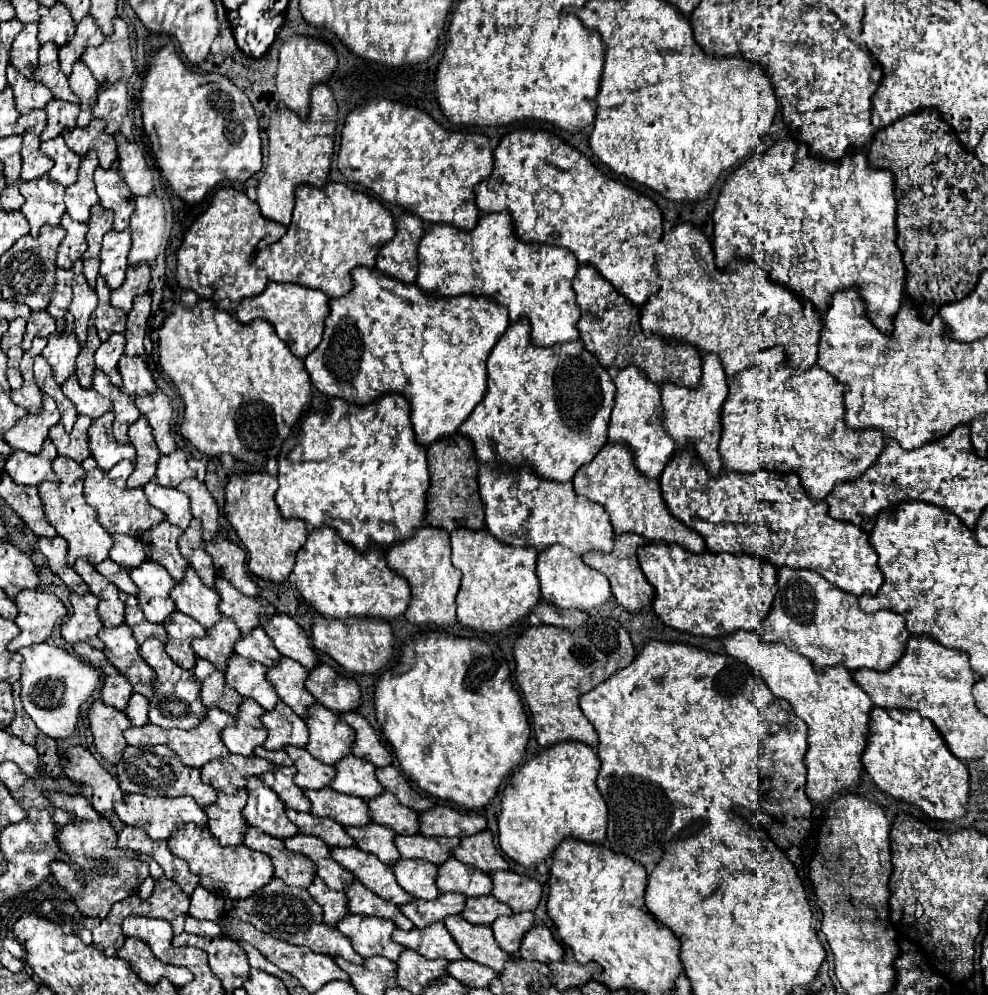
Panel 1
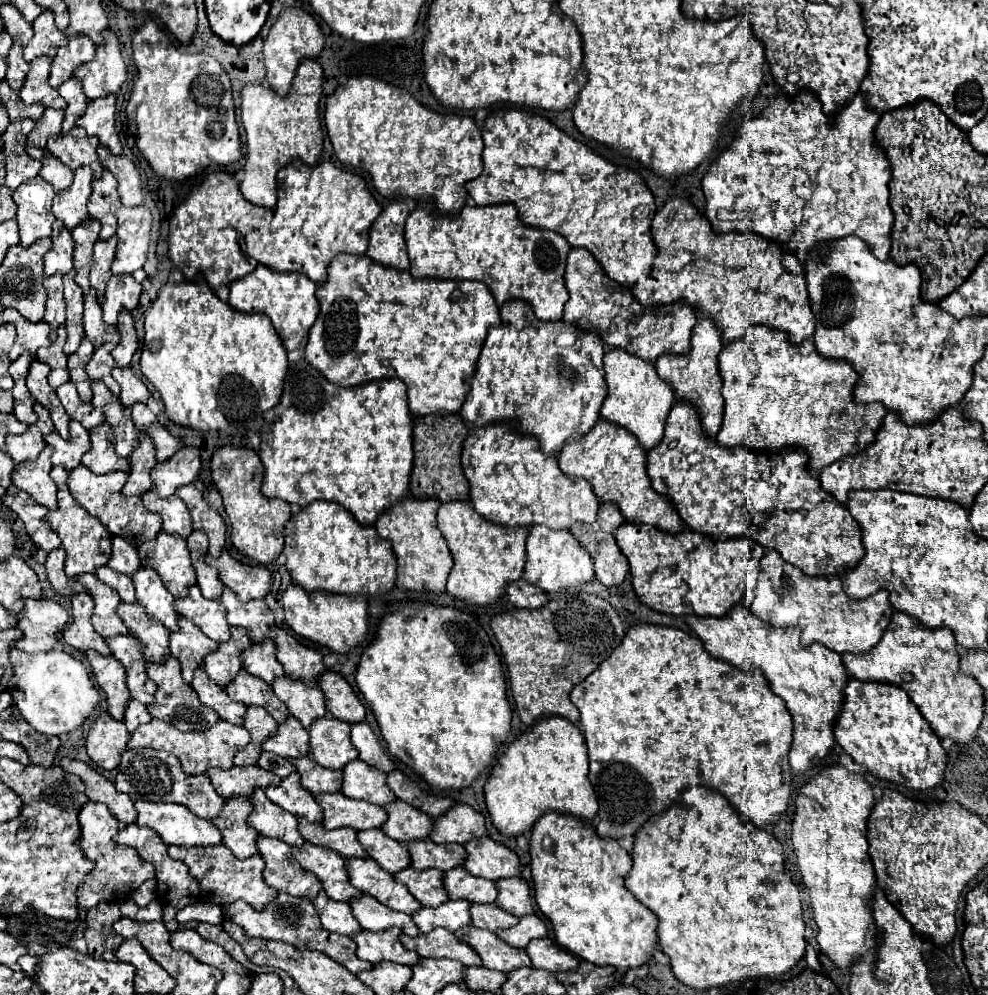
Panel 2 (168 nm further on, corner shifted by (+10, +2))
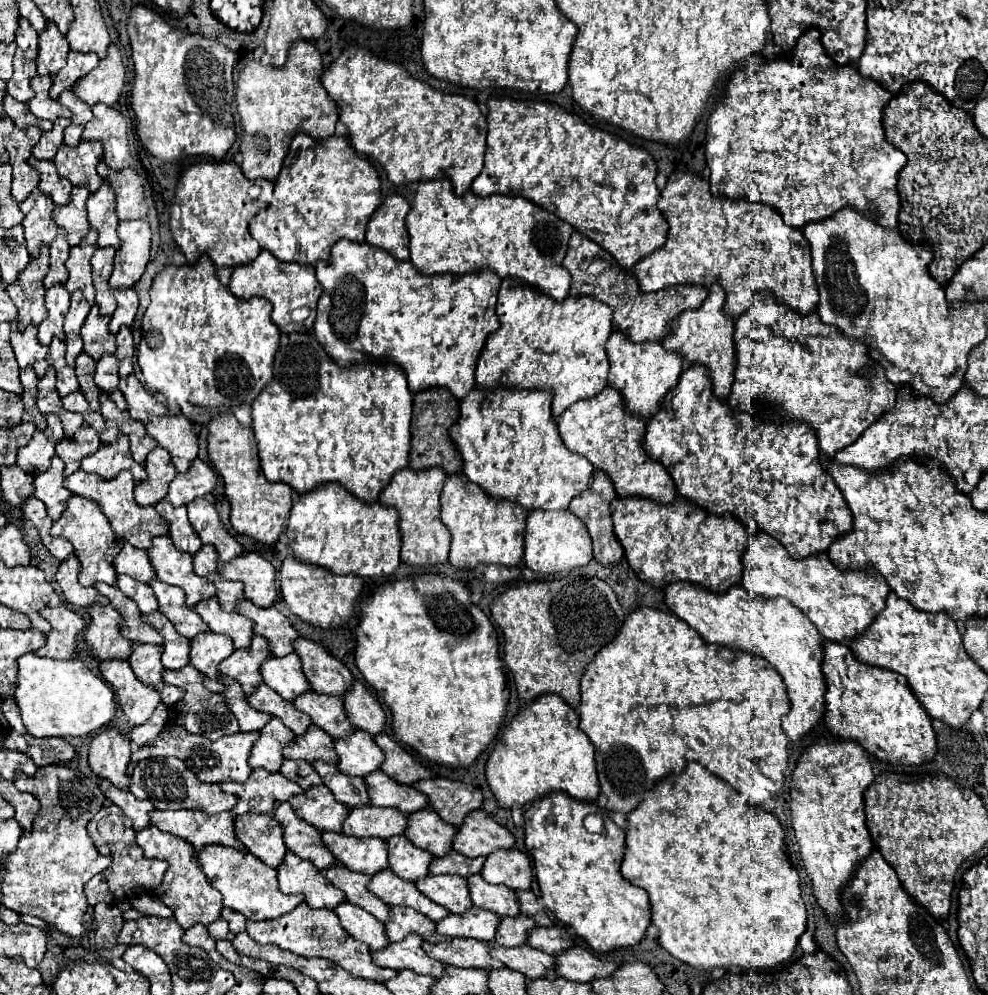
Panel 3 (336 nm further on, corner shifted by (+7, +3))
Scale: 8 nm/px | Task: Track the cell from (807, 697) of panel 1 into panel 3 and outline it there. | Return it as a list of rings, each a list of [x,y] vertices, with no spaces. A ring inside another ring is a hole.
[[[675,582],[665,588],[665,602],[681,620],[685,620],[701,638],[709,644],[721,644],[727,648],[745,650],[749,654],[765,658],[783,678],[787,696],[791,700],[791,712],[783,720],[783,730],[791,742],[803,740],[817,728],[825,714],[825,676],[823,676],[823,638],[809,618],[803,616],[785,598],[761,600],[745,592],[741,584],[723,594],[713,594],[701,586],[689,582]]]

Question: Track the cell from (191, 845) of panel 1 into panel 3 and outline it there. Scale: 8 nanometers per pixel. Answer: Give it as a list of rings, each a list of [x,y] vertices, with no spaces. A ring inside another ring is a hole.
[[[207,846],[195,852],[197,864],[209,878],[209,884],[223,894],[223,906],[241,912],[249,920],[269,920],[287,914],[291,908],[301,904],[301,896],[289,896],[277,890],[277,870],[263,864],[249,852],[239,852],[225,846]]]

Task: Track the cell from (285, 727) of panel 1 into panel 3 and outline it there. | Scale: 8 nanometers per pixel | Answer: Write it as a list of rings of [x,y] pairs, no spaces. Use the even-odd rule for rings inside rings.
[[[311,724],[305,732],[305,736],[297,736],[293,742],[289,742],[283,748],[285,758],[291,760],[323,760],[329,764],[337,762],[337,754],[333,750],[333,738],[329,738],[321,728]]]

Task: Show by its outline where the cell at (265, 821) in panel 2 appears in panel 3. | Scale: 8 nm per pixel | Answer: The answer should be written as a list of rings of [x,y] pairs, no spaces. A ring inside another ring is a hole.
[[[277,802],[273,810],[273,818],[281,824],[285,844],[293,854],[313,862],[319,870],[329,868],[333,866],[333,862],[337,862],[331,856],[331,852],[327,852],[327,848],[321,844],[321,832],[311,824],[307,824],[305,820],[301,820],[293,812],[289,802]]]

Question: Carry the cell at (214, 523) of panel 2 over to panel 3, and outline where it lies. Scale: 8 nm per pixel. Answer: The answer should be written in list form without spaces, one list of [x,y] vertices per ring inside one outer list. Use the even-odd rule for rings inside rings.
[[[195,498],[187,504],[189,522],[199,534],[203,544],[213,544],[217,548],[219,560],[229,562],[243,554],[243,546],[227,532],[225,524],[219,520],[219,514],[211,502],[205,498]]]

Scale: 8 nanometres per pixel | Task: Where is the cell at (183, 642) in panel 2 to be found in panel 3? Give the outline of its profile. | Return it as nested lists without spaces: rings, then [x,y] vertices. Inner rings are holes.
[[[201,632],[191,640],[189,660],[203,674],[203,684],[209,692],[221,692],[225,688],[225,684],[219,682],[221,676],[217,672],[217,666],[233,652],[233,642],[225,634]]]

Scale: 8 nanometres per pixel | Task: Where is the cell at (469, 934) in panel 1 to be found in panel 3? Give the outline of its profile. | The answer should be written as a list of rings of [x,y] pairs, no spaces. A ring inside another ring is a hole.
[[[491,944],[489,952],[493,958],[503,962],[507,968],[521,972],[527,978],[557,978],[555,968],[553,968],[555,960],[549,954],[541,950],[533,950],[527,944],[513,946],[513,948]]]

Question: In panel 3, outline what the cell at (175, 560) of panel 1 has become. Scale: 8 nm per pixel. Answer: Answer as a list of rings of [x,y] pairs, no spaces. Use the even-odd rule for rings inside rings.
[[[167,534],[153,538],[147,554],[159,580],[183,588],[189,608],[193,608],[203,598],[215,596],[213,584],[193,572],[193,556],[189,552],[177,550]]]

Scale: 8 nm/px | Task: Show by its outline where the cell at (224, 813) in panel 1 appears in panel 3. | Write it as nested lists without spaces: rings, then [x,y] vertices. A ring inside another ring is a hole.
[[[245,812],[235,818],[235,836],[247,852],[257,854],[265,864],[277,868],[287,848],[283,842],[281,826],[271,814]]]

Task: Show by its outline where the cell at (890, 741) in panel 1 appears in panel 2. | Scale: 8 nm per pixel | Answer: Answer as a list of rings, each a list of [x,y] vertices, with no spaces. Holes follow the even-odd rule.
[[[848,677],[844,689],[844,705],[840,717],[834,723],[834,737],[840,743],[840,747],[854,757],[856,763],[866,765],[868,771],[878,779],[888,779],[908,789],[932,789],[942,781],[942,773],[946,767],[946,753],[940,745],[940,739],[934,735],[930,725],[926,725],[926,719],[918,713],[918,707],[910,701],[908,693],[902,691],[902,687],[890,683],[864,683],[854,677]],[[888,711],[900,711],[900,713],[896,713],[888,721]]]

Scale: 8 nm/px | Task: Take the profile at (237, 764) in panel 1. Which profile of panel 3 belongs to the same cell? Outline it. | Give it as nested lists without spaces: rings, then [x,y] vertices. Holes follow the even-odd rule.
[[[255,768],[245,782],[223,780],[219,786],[223,792],[231,792],[237,796],[237,804],[231,810],[235,816],[247,810],[271,812],[275,800],[289,800],[289,796],[301,792],[297,784],[293,784],[279,772],[271,774],[261,768]]]

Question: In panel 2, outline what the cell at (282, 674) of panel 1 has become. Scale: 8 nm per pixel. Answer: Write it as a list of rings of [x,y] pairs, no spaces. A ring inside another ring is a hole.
[[[284,675],[272,685],[272,689],[276,697],[288,707],[290,715],[294,715],[306,729],[310,729],[316,719],[328,713],[324,705],[324,693],[316,685],[294,681]]]

